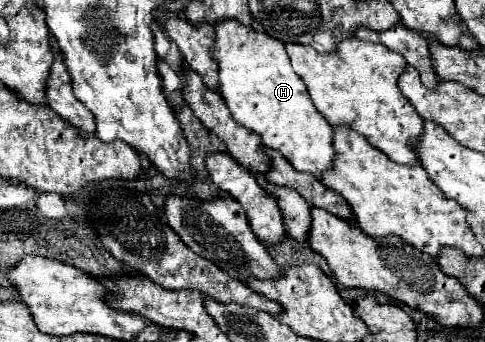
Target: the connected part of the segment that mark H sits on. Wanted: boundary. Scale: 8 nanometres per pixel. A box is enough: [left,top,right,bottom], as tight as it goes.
[212,19,334,179]

